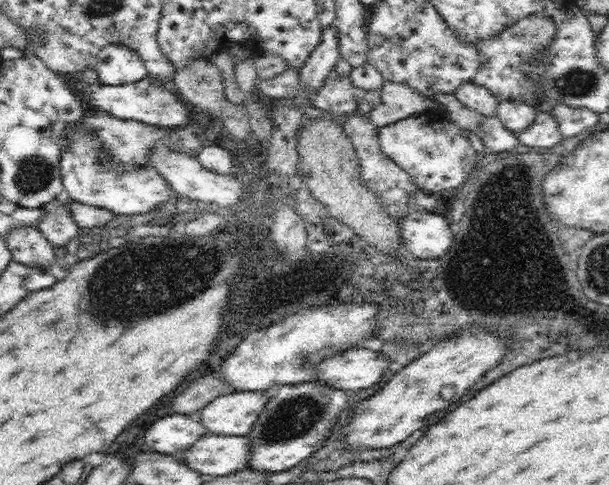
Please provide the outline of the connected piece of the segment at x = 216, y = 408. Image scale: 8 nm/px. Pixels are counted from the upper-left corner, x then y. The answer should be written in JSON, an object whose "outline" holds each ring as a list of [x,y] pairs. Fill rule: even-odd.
{"outline":[[[232,391],[216,397],[200,409],[200,422],[207,433],[248,435],[272,397],[271,391]]]}

